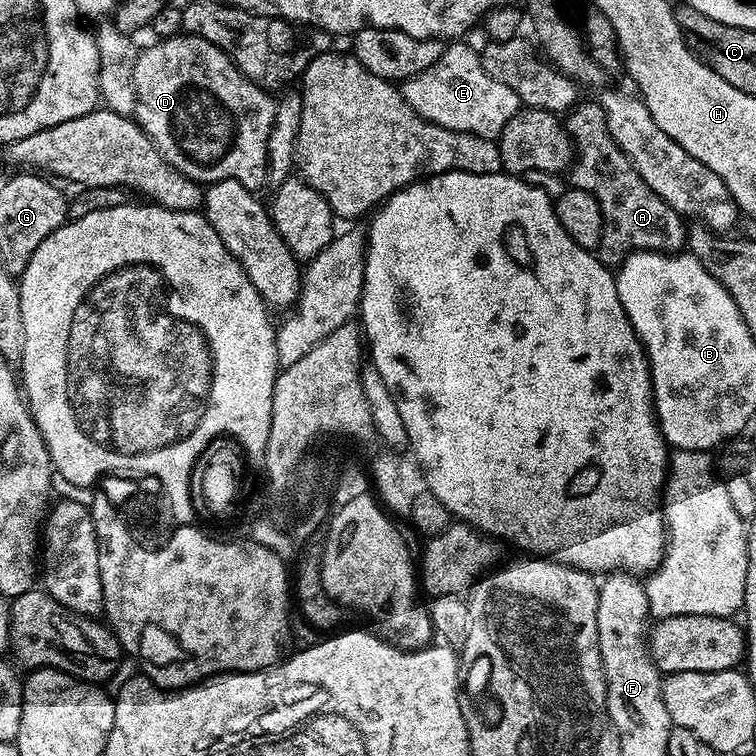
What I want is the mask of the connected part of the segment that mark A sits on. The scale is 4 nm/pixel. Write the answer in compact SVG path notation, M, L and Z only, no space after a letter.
M577 103L567 113L566 127L574 145L574 159L570 165L571 187L588 191L601 207L604 225L599 255L605 261L616 262L630 252L681 251L686 244L685 221L665 200L658 198L658 194L654 194L646 182L642 182L628 156L608 132L604 111L599 103Z

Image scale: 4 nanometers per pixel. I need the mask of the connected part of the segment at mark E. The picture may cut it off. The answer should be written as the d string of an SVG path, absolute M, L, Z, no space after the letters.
M452 42L445 47L442 58L434 62L432 66L426 66L420 74L414 74L410 79L403 81L399 85L400 93L406 98L409 106L422 118L434 122L438 127L455 132L473 132L487 140L496 140L500 132L514 118L514 114L520 111L522 105L518 94L510 90L510 86L505 86L503 82L498 82L498 78L490 78L480 61L480 52L472 49L464 42Z

